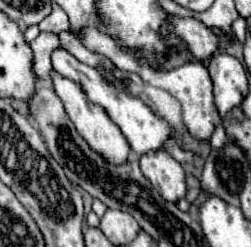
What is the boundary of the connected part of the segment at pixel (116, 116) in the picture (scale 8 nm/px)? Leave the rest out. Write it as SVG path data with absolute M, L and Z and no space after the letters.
M58 47L58 49L52 51L52 67L54 67L54 71L56 71L58 75L62 75L62 77L66 77L66 79L72 79L74 83L82 85L82 91L86 93L88 101L92 101L94 105L100 105L100 107L108 113L108 117L120 127L120 131L122 131L124 137L128 139L128 143L130 143L130 147L132 147L134 153L142 155L142 153L148 153L148 151L162 149L164 139L168 139L168 137L172 135L170 125L168 125L164 119L160 119L158 115L154 115L148 105L144 105L138 97L128 95L126 91L118 89L112 81L106 81L98 69L80 63L80 61L78 61L72 53L68 53L66 49Z

